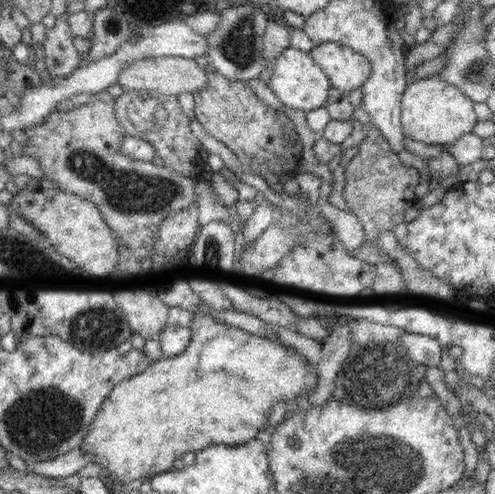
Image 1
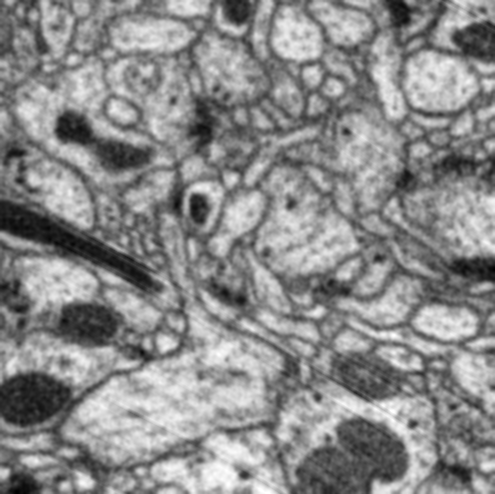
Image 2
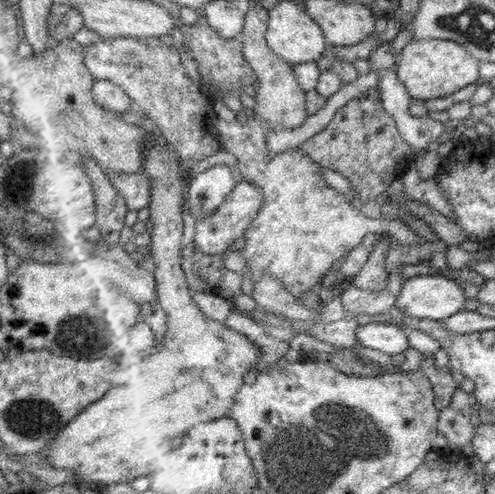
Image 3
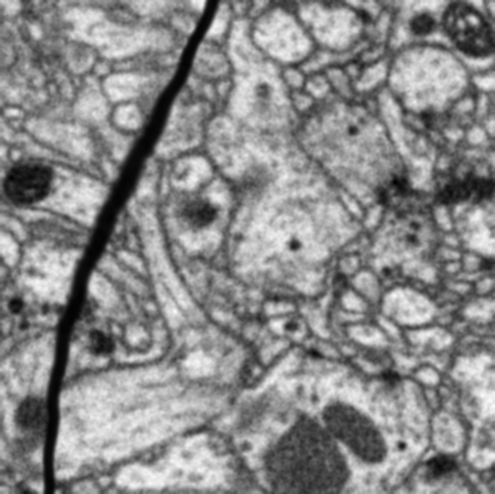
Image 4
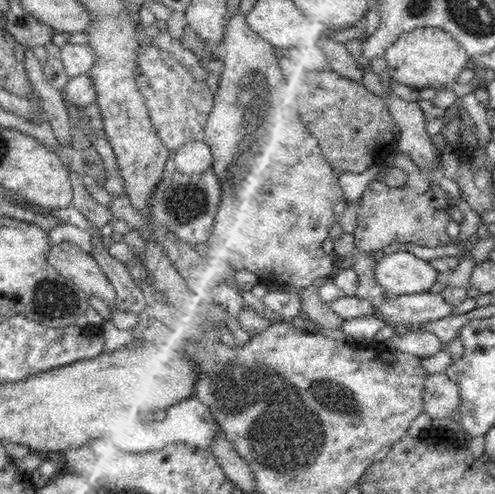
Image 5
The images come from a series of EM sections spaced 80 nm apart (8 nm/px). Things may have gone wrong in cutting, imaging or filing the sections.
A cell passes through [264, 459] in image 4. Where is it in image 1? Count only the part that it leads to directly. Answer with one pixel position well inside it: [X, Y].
[343, 477]

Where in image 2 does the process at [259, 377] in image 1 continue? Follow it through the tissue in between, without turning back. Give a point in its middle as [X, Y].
[217, 381]

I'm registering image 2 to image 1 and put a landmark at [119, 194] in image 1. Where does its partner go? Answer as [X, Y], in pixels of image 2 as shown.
[104, 157]

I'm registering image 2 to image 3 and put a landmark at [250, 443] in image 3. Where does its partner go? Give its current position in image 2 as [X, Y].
[277, 457]

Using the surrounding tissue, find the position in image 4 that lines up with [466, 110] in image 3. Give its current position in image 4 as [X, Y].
[461, 128]

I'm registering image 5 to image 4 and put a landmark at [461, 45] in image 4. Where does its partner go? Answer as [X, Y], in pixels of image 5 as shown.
[460, 27]

